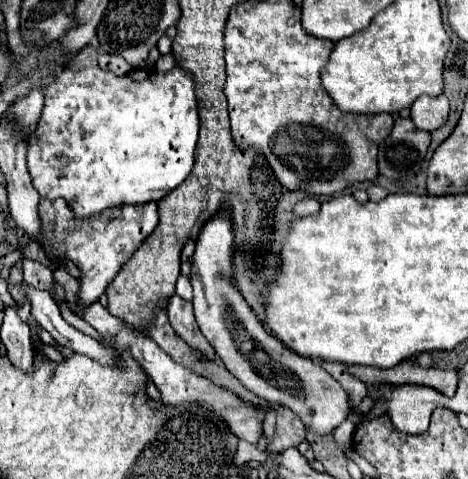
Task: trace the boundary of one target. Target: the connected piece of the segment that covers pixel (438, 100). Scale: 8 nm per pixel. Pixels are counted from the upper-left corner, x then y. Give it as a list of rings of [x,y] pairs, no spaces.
[[[443,94],[435,96],[435,98],[421,96],[411,106],[411,120],[413,120],[415,128],[419,128],[419,130],[433,132],[433,130],[441,128],[441,124],[447,122],[447,116],[449,116],[449,100]]]

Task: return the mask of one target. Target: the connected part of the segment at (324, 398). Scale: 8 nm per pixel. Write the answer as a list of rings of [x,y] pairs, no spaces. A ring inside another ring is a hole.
[[[223,202],[217,216],[207,220],[195,240],[197,248],[191,262],[193,308],[197,324],[211,340],[215,354],[223,360],[227,370],[259,398],[293,410],[305,428],[319,436],[333,434],[353,410],[353,400],[343,386],[313,360],[307,360],[287,350],[275,336],[271,336],[257,320],[255,312],[233,282],[233,208]],[[293,380],[301,382],[301,390],[293,390]]]

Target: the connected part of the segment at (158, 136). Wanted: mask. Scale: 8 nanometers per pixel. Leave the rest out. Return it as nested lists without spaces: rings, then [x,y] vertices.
[[[87,44],[65,68],[63,72],[47,86],[45,92],[45,108],[41,114],[41,120],[37,124],[37,132],[31,138],[29,152],[27,152],[27,166],[31,174],[31,182],[35,190],[39,192],[41,198],[47,200],[57,200],[63,198],[67,206],[71,208],[73,216],[79,220],[91,218],[111,206],[119,204],[143,204],[143,202],[159,202],[165,198],[169,192],[173,192],[191,172],[193,168],[193,156],[195,156],[195,146],[197,146],[197,134],[199,134],[199,114],[197,114],[197,98],[193,90],[193,76],[181,68],[173,68],[169,72],[157,72],[157,70],[131,70],[127,76],[117,76],[113,72],[101,70],[97,64],[99,52],[93,44]]]

